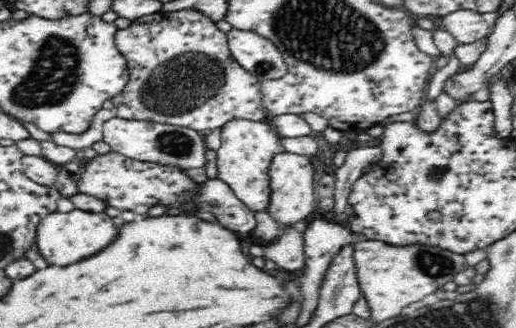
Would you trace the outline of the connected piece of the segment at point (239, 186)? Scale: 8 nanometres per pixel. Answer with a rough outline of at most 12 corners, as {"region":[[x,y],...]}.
{"region":[[268,119],[220,127],[219,171],[249,209],[265,211],[268,170],[284,151]]}

